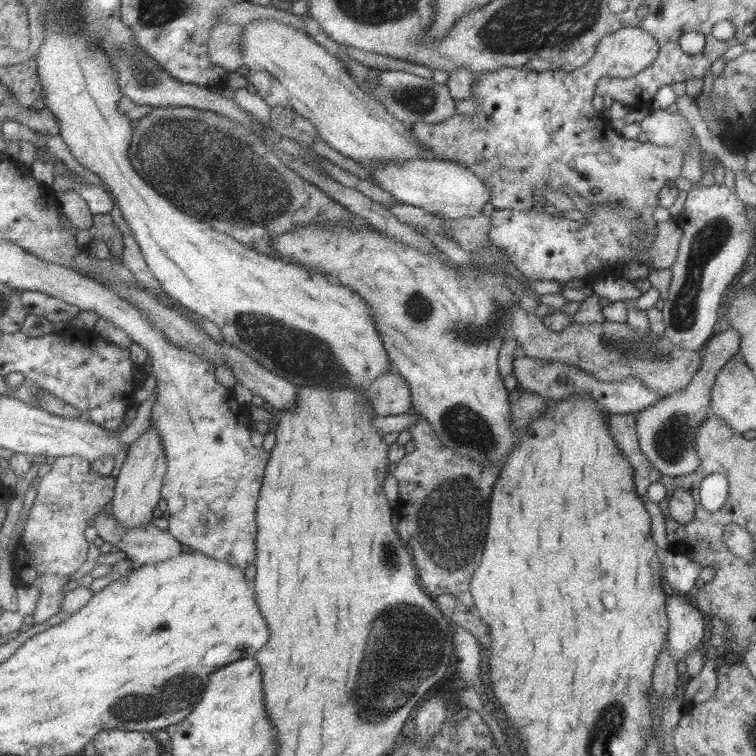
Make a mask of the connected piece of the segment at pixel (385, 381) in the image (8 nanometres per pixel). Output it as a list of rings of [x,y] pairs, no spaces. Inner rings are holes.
[[[399,372],[379,374],[374,382],[362,388],[362,396],[377,416],[404,414],[413,408],[410,388]]]

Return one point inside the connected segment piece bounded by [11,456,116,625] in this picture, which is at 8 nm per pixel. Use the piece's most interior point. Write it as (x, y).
(52, 547)

